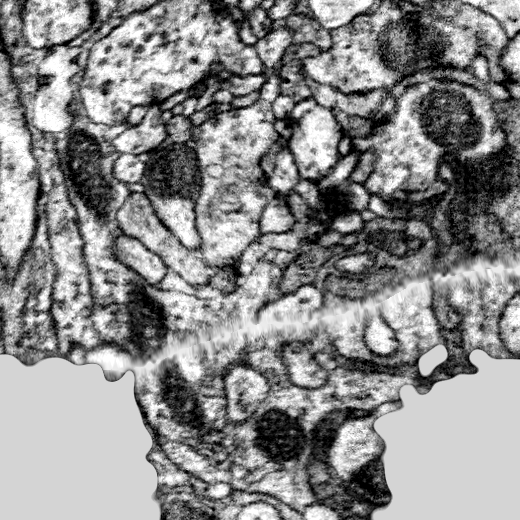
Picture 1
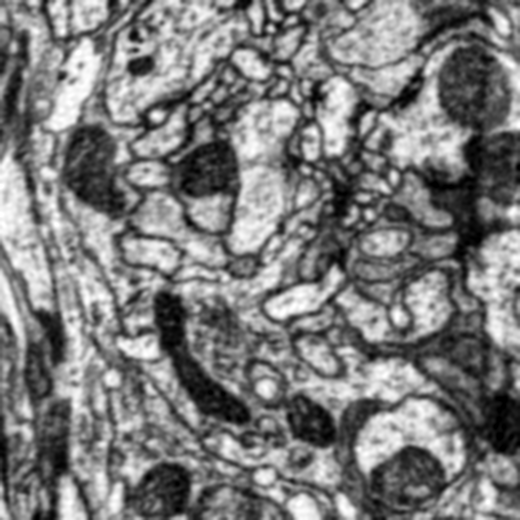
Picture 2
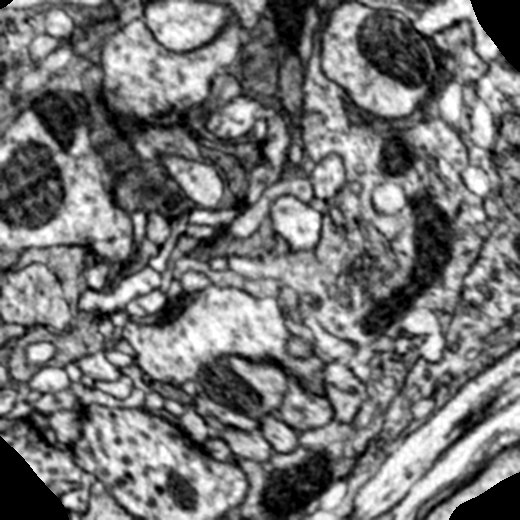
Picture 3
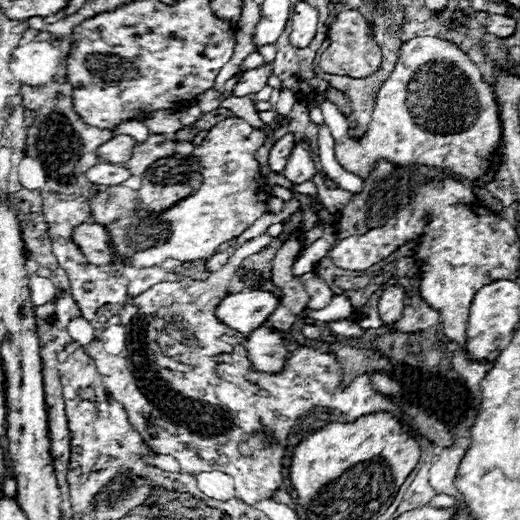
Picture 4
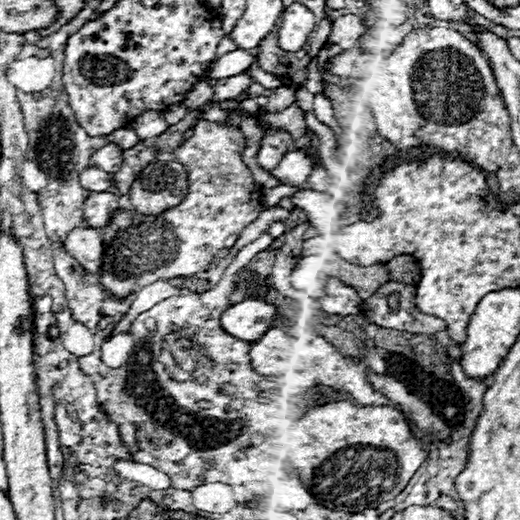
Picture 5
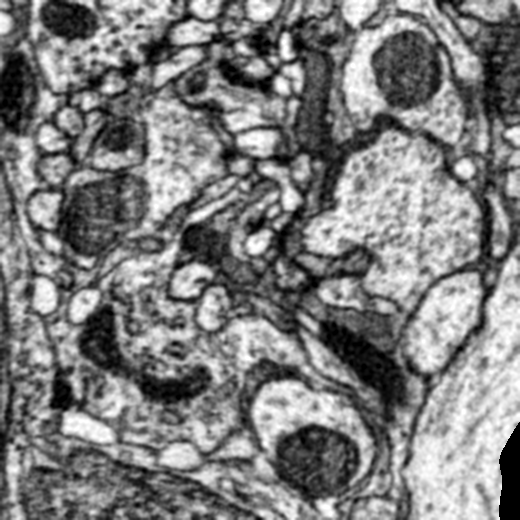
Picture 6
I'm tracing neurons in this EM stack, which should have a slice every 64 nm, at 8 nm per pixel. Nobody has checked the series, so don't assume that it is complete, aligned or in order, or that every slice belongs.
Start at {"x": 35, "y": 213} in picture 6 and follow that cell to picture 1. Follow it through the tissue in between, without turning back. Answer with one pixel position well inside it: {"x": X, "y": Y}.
{"x": 132, "y": 252}

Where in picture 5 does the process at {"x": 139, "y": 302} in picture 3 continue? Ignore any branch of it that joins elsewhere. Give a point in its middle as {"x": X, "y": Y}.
{"x": 275, "y": 146}

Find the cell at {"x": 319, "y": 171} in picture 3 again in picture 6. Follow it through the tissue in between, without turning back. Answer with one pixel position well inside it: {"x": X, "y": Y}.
{"x": 212, "y": 308}

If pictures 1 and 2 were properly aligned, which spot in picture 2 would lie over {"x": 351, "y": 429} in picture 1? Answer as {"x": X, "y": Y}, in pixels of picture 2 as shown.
{"x": 379, "y": 426}

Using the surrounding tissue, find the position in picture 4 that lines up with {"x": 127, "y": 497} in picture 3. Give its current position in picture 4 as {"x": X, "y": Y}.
{"x": 138, "y": 18}

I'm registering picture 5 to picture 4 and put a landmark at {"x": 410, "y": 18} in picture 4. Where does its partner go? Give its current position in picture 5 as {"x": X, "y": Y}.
{"x": 415, "y": 10}

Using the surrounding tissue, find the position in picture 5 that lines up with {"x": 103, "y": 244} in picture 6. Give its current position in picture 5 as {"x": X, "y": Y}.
{"x": 138, "y": 282}

